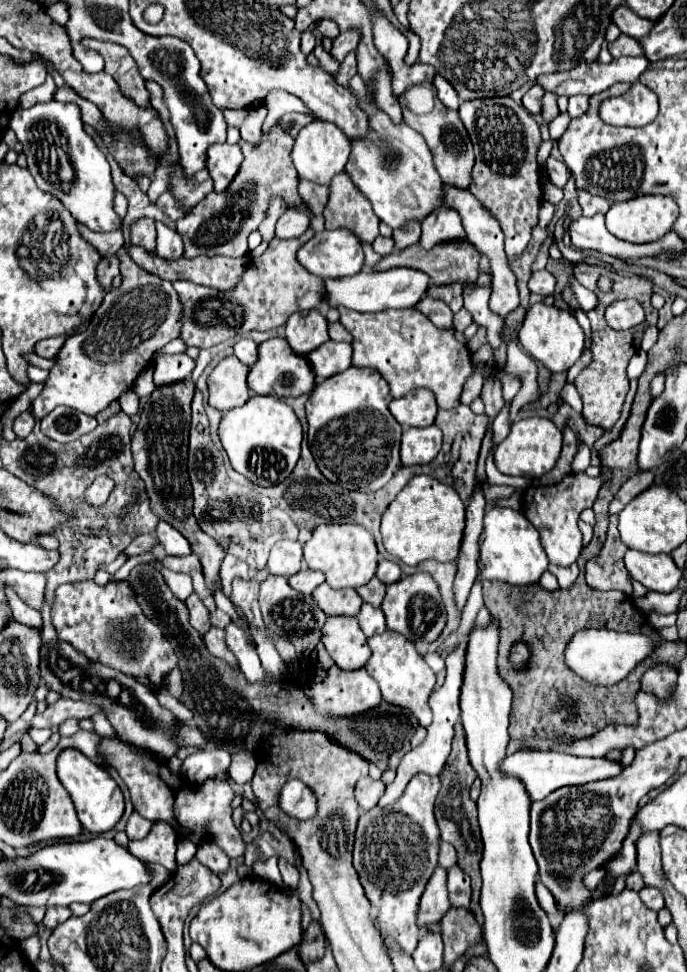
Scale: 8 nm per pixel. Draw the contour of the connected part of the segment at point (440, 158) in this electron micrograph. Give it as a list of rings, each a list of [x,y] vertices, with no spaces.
[[[436,99],[436,107],[428,115],[414,115],[412,111],[404,109],[404,123],[410,125],[414,131],[418,131],[424,137],[424,141],[428,143],[432,157],[434,157],[436,171],[440,173],[442,181],[448,185],[466,189],[470,183],[470,171],[474,165],[474,151],[472,151],[472,141],[464,129],[464,123],[458,117],[458,111],[448,109],[444,103],[440,103]]]

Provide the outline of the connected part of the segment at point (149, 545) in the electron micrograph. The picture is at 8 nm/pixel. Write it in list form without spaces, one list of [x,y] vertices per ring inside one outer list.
[[[142,535],[138,539],[134,539],[132,543],[124,550],[124,553],[131,556],[140,555],[140,553],[146,553],[146,551],[152,551],[156,545],[156,537],[154,535]]]

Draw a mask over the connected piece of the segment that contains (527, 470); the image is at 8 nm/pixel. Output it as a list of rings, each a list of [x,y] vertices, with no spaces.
[[[528,417],[516,421],[510,427],[508,437],[494,449],[494,461],[498,471],[504,475],[522,475],[522,477],[536,479],[554,467],[556,459],[560,457],[560,447],[562,447],[562,433],[550,419]]]

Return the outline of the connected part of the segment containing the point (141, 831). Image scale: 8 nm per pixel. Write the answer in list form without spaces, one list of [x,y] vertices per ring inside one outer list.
[[[134,811],[126,823],[126,835],[128,835],[128,839],[142,839],[148,835],[150,827],[152,827],[152,823]]]

